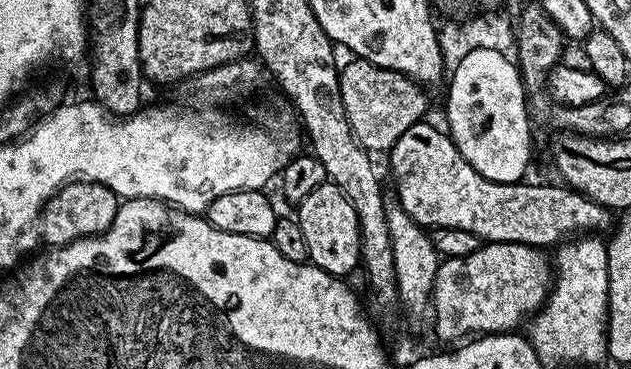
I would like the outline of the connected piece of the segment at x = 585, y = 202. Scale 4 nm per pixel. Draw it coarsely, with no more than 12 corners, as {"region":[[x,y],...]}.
{"region":[[420,121],[389,152],[424,229],[540,249],[612,230],[566,185],[489,181]]}

